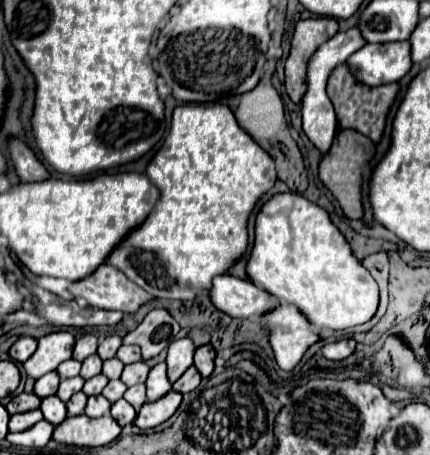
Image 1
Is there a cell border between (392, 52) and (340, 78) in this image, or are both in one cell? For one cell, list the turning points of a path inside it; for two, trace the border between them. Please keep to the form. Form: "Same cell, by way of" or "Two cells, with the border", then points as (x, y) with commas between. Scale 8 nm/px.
Two cells, with the border (344, 64), (347, 64), (353, 77), (367, 87), (380, 87), (381, 85), (397, 82)

